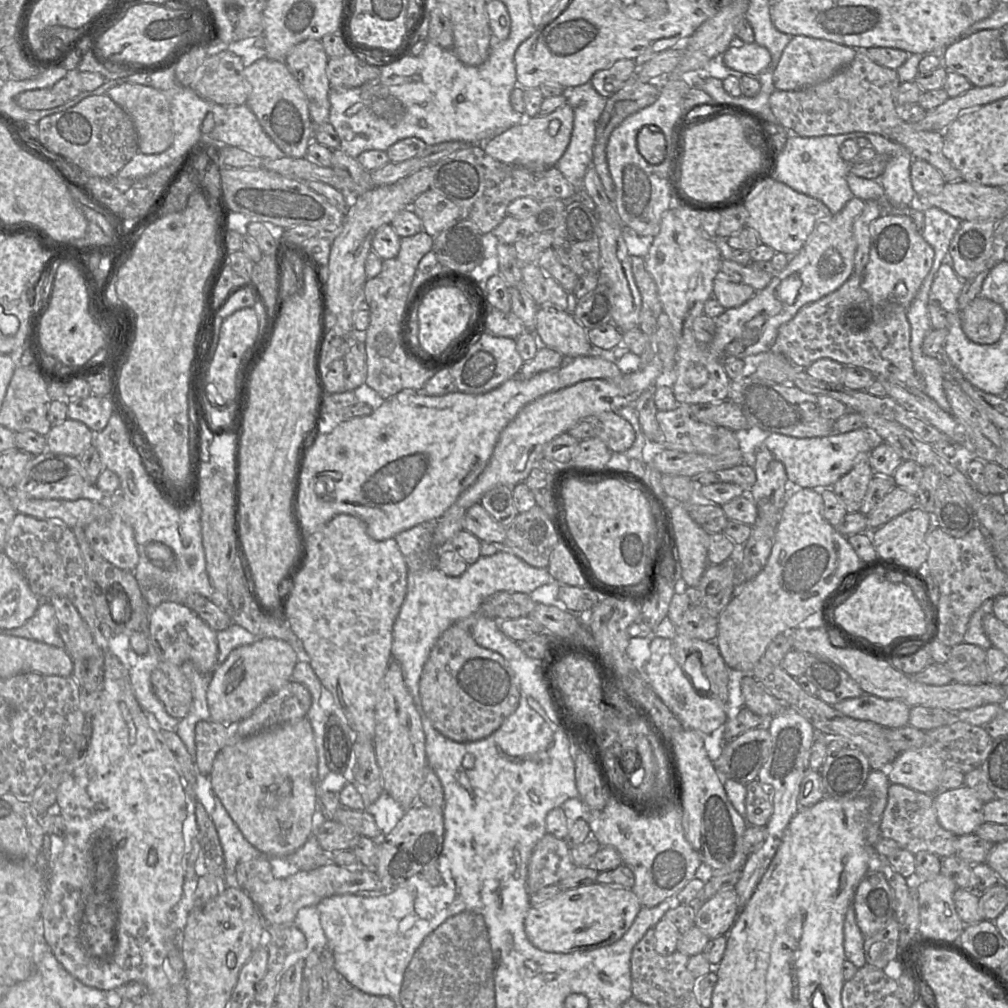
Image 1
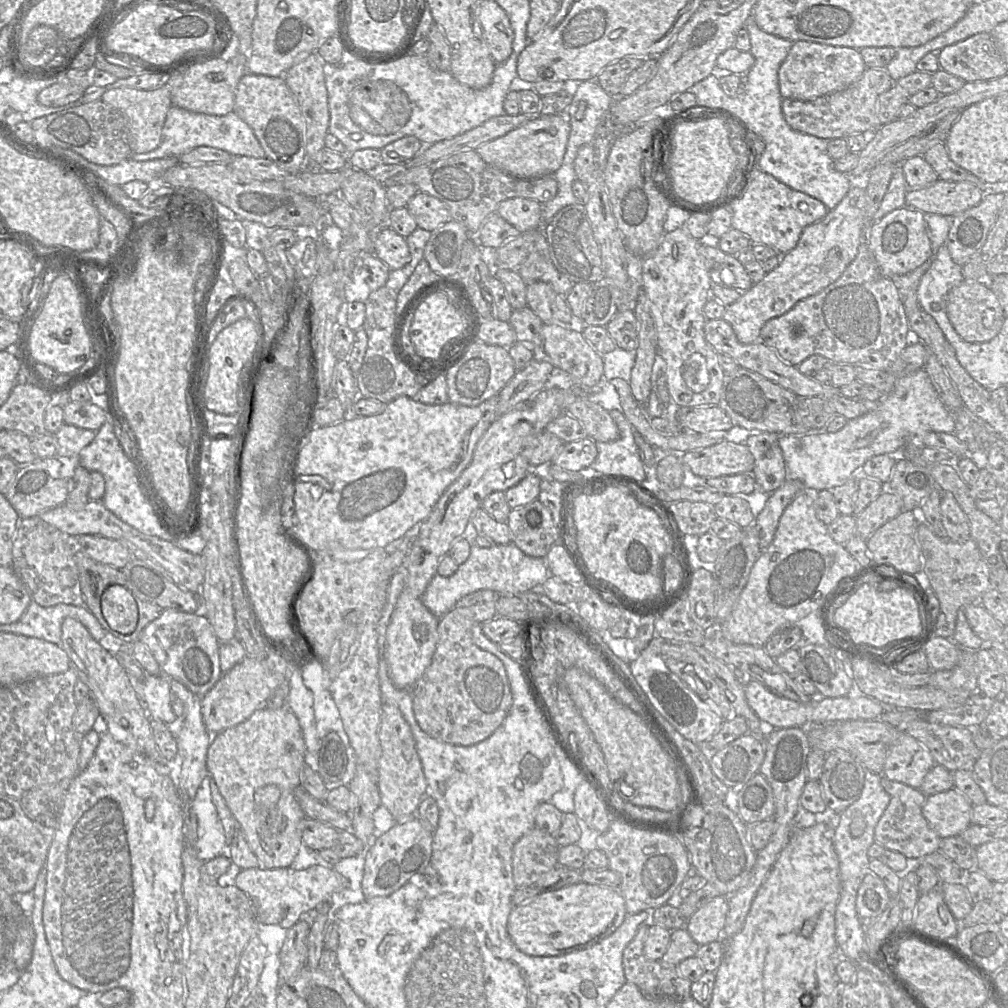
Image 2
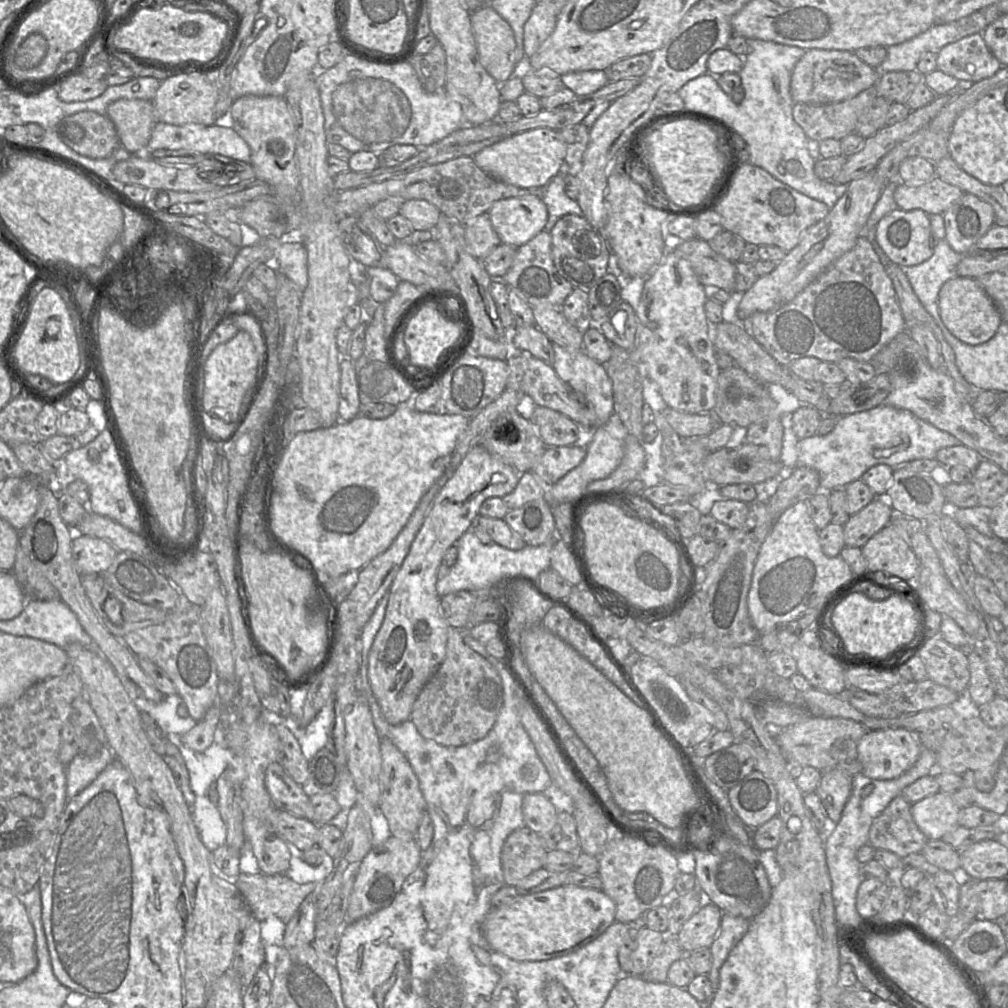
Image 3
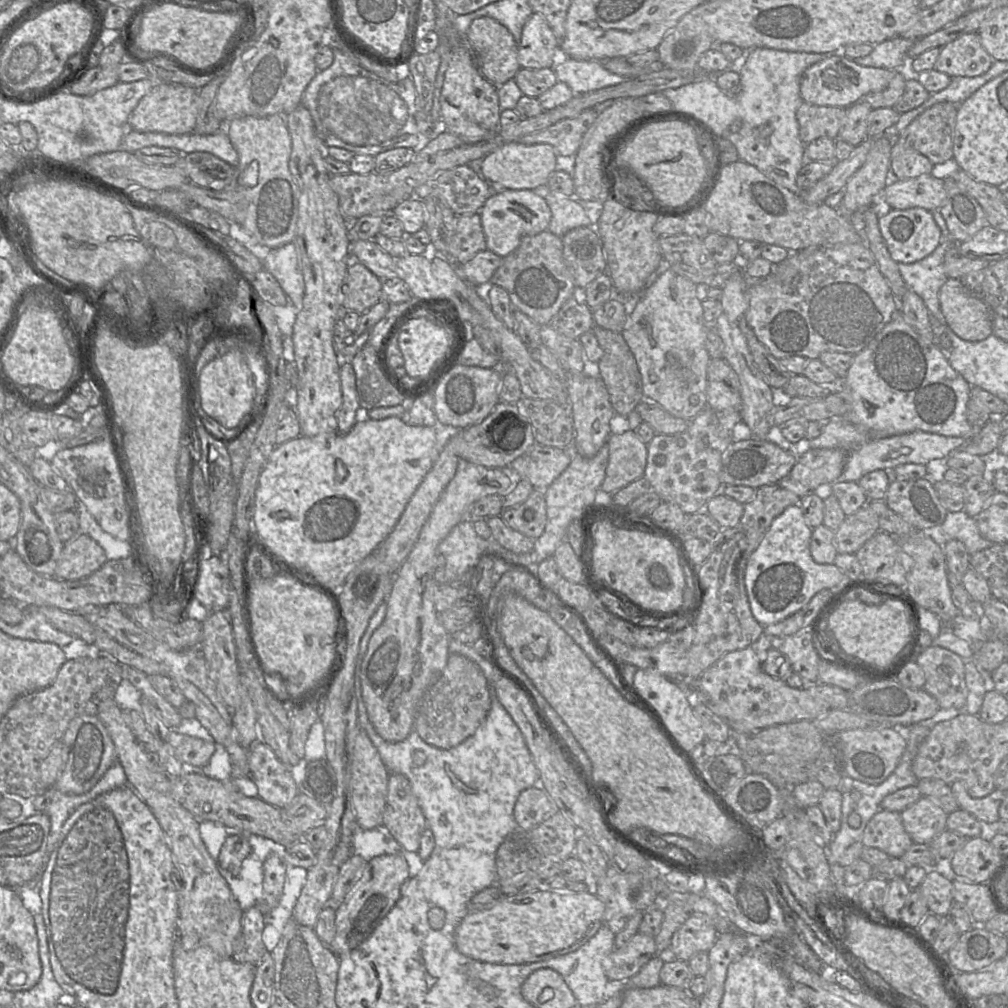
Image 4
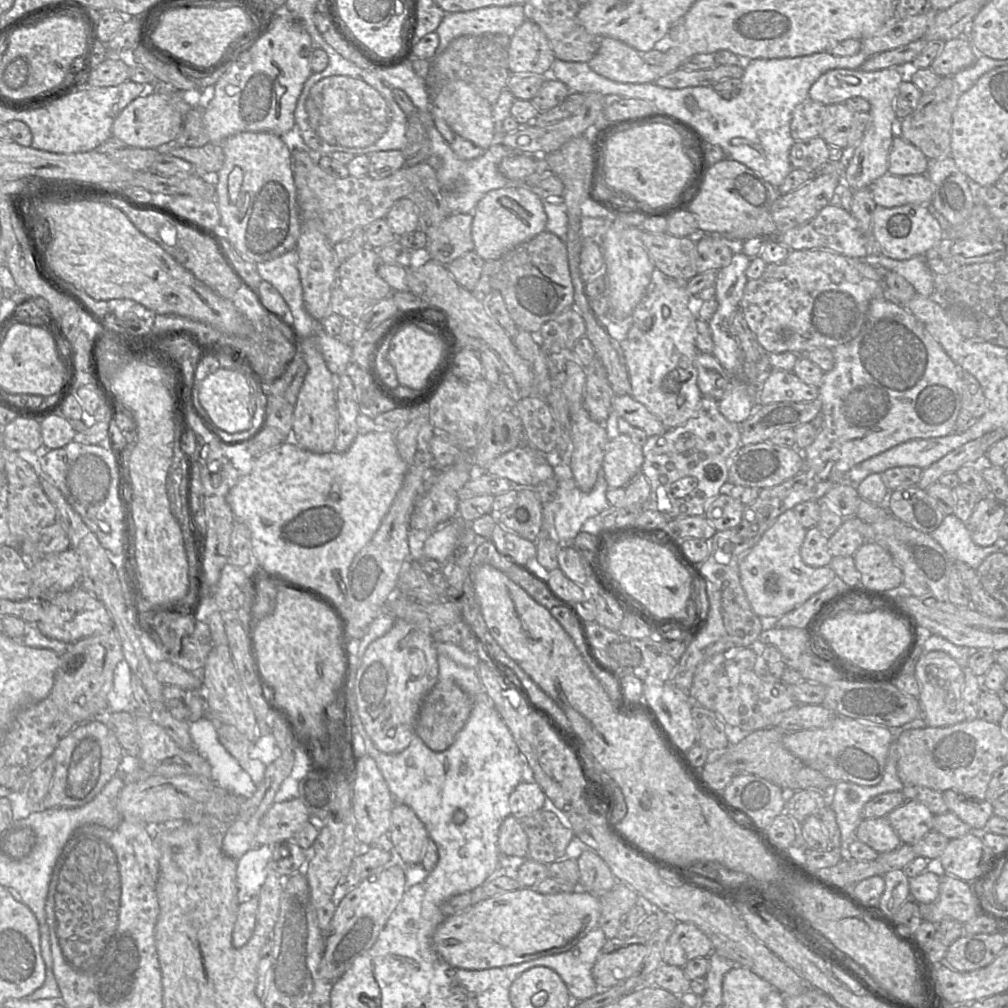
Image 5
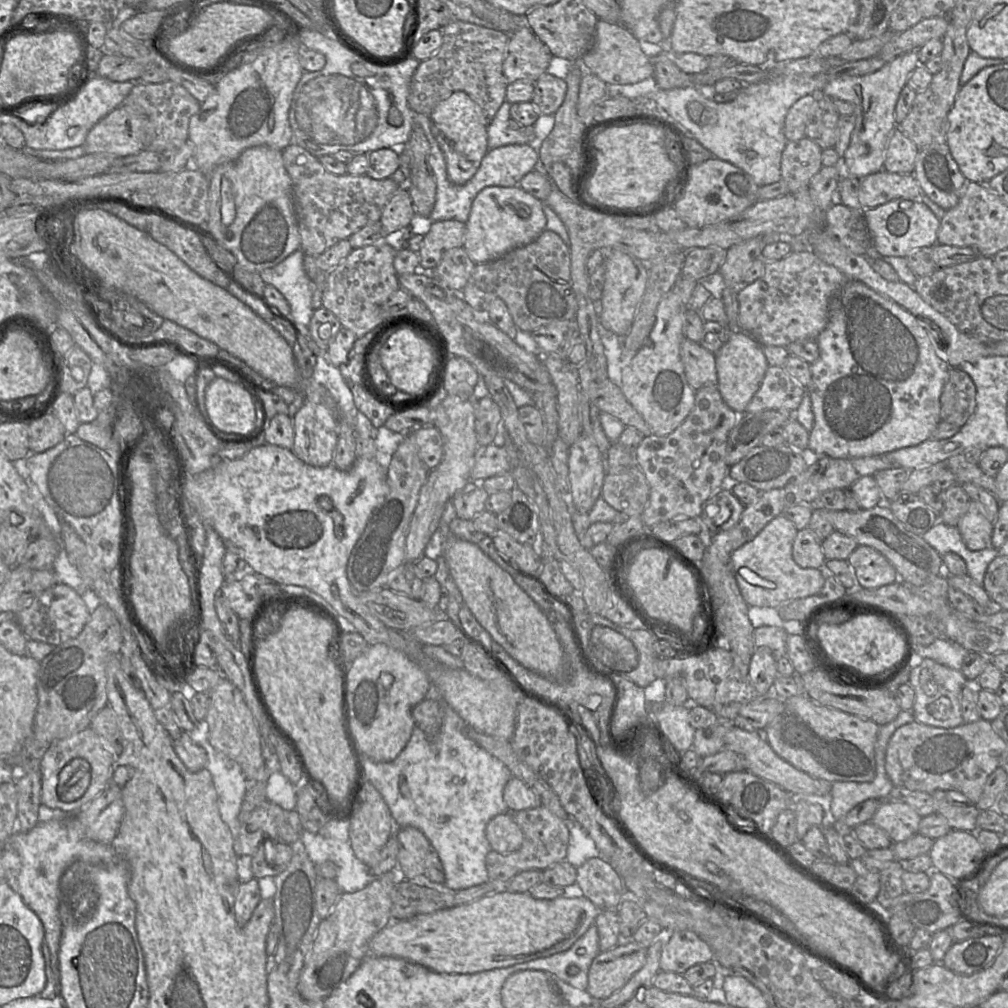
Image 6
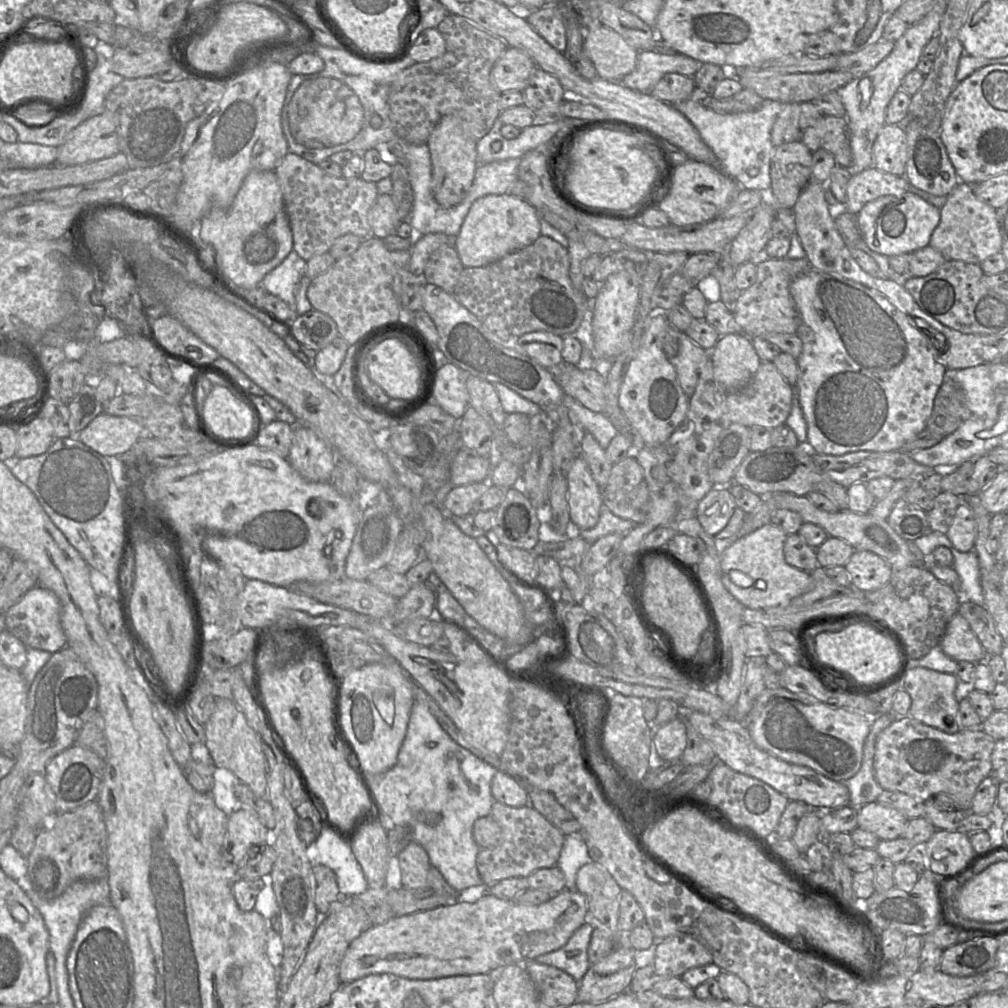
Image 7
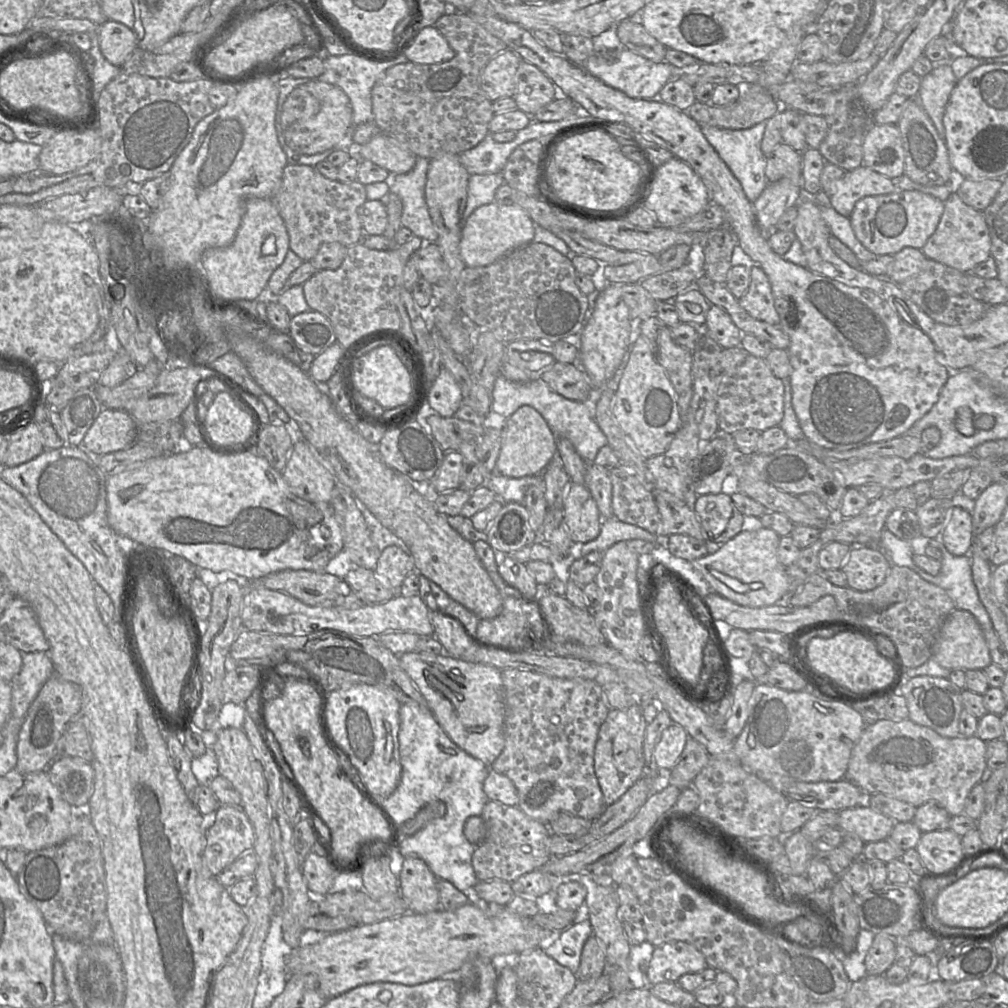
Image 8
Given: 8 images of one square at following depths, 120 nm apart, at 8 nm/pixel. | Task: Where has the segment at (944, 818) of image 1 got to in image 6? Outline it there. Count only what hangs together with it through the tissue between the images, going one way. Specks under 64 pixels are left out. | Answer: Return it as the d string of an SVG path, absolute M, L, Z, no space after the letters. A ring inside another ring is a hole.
M888 799L881 801L871 822L883 829L894 842L909 839L918 833L921 816L908 804Z

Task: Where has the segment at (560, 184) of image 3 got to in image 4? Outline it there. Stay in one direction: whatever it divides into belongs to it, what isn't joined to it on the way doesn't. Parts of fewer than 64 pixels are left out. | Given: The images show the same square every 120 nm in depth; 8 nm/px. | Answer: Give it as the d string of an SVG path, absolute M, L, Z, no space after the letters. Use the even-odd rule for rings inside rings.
M550 191L544 198L551 211L551 221L547 228L550 233L562 237L578 227L591 226L578 199Z

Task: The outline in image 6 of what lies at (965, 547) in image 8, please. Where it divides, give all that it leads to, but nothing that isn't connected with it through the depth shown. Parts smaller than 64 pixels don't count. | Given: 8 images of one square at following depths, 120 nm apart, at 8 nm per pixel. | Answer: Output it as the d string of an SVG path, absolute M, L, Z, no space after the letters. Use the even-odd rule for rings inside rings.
M970 500L966 513L956 527L969 550L979 551L991 546L994 525L979 502Z

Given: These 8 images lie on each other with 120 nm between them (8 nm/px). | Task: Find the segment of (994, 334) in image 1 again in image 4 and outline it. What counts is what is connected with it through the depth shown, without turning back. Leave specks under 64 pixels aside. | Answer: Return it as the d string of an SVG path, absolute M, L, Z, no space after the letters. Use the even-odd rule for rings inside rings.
M949 278L940 289L940 309L948 327L961 339L982 341L992 332L988 305L960 279Z

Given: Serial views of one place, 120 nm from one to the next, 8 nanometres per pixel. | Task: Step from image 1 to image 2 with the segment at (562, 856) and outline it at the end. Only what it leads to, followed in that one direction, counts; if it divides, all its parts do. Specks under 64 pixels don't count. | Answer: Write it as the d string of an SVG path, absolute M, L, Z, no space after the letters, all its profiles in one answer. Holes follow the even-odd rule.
M536 827L524 834L512 849L512 875L516 888L534 885L543 874L559 865L559 849L555 838Z

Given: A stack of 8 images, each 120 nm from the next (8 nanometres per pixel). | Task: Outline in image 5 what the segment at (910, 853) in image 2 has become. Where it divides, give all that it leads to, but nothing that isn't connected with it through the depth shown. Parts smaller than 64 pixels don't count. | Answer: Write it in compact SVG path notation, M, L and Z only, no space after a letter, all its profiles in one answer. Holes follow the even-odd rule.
M887 817L863 819L856 829L855 838L878 853L892 851L902 844Z

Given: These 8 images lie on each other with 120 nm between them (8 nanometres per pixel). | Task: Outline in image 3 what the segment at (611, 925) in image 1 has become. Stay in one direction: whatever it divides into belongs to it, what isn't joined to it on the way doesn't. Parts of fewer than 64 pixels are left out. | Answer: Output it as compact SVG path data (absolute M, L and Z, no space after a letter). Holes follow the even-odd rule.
M561 885L535 894L519 895L511 903L492 908L482 931L489 946L516 961L542 961L566 956L584 947L615 922L616 905L602 890Z

